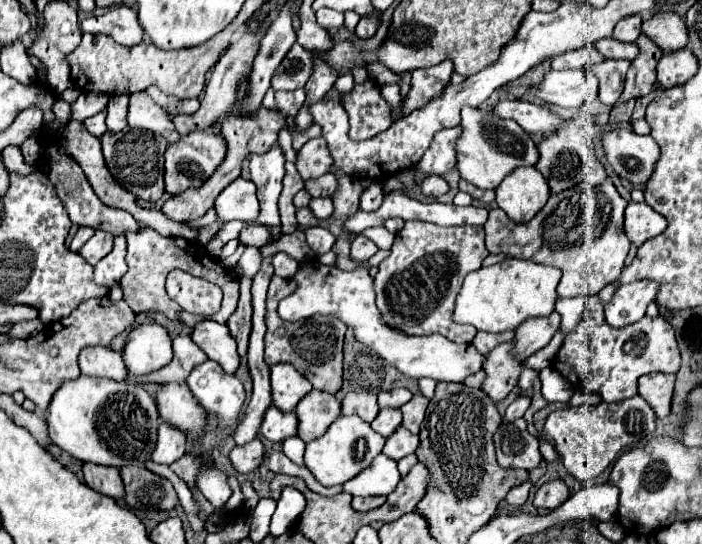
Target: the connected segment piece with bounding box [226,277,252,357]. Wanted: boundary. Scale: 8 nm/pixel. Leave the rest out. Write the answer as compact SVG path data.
M240 277L240 301L238 301L238 309L230 315L228 319L228 329L230 335L234 337L236 345L238 345L238 355L244 357L246 355L246 339L250 335L250 317L252 317L252 295L250 295L250 285L252 279L250 277Z

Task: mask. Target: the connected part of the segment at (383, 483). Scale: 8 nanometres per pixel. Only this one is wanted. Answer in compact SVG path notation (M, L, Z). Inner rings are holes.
M376 455L372 465L358 473L354 479L344 483L344 491L350 495L388 495L394 491L394 487L400 481L400 471L396 467L396 461L390 461L386 455Z

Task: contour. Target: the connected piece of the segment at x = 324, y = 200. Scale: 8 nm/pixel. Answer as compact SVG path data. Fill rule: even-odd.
M318 197L318 199L312 199L308 207L310 207L310 211L314 213L314 217L318 217L318 219L328 219L328 217L332 215L332 211L334 211L332 199L330 199L330 197Z

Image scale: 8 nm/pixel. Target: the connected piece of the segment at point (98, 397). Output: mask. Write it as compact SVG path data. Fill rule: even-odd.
M80 375L78 379L64 381L58 391L54 393L48 415L48 437L54 445L58 445L62 451L72 455L74 459L96 463L96 465L112 465L112 467L124 467L124 465L144 465L144 461L150 459L156 443L158 433L158 411L154 407L154 399L148 395L148 391L142 385L130 385L124 381L110 381L100 377L86 377Z

